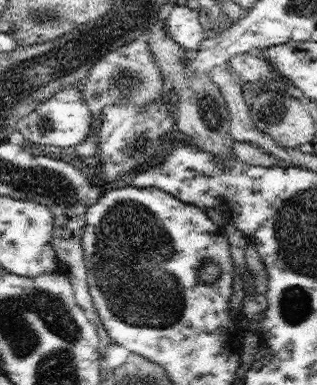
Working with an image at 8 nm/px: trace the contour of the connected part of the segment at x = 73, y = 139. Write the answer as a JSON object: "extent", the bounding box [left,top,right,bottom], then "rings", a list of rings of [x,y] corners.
{"extent":[17,85,93,147],"rings":[[[70,85],[58,91],[47,101],[43,101],[28,116],[22,117],[22,120],[17,122],[17,130],[25,139],[40,145],[76,147],[89,135],[92,119],[93,114],[84,102],[83,94],[76,89],[75,85]]]}

